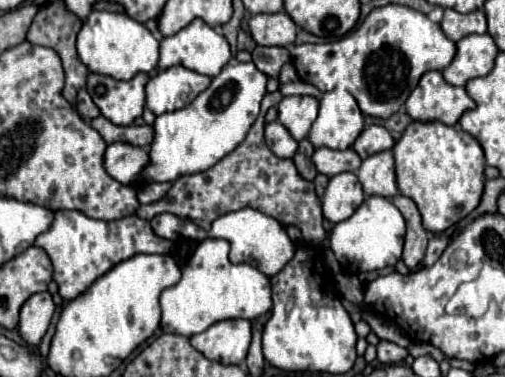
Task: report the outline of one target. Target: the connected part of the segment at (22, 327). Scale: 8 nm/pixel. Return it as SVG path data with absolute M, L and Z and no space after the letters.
M49 291L31 295L21 307L19 315L19 335L23 337L23 341L29 345L39 345L51 325L53 313L55 313L55 303Z

